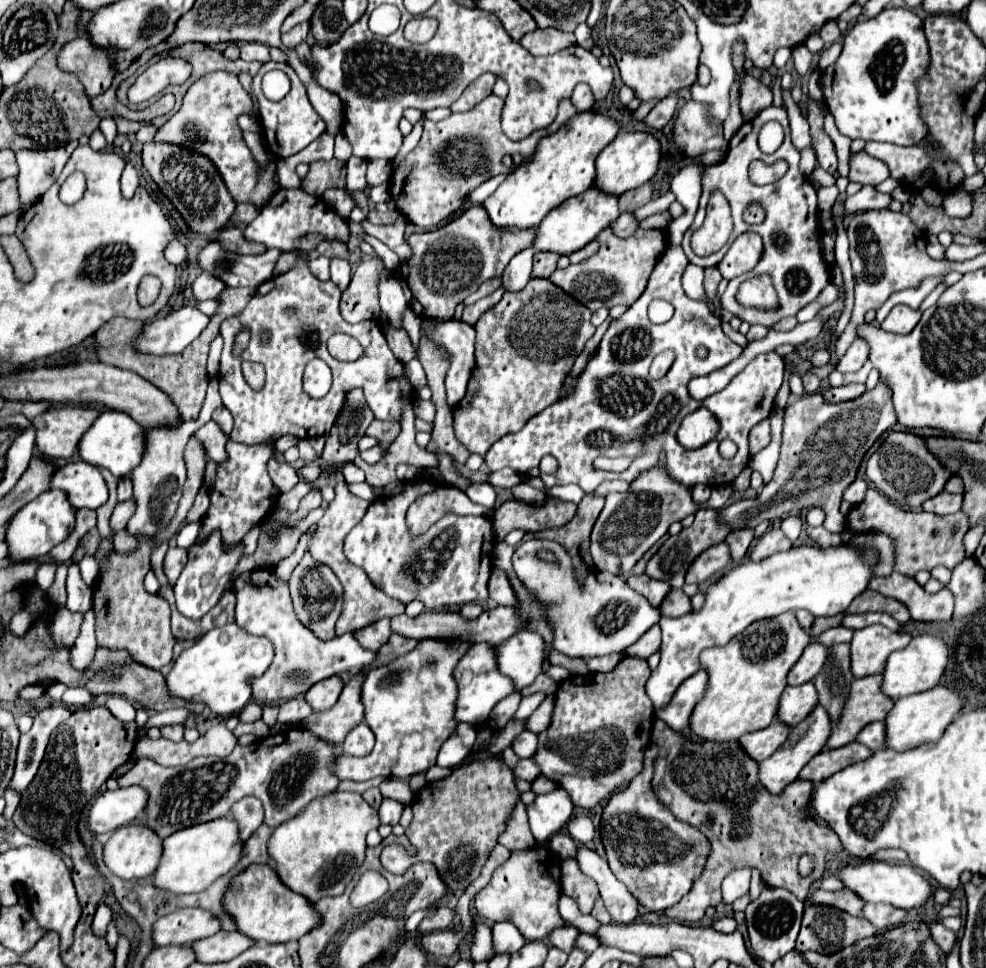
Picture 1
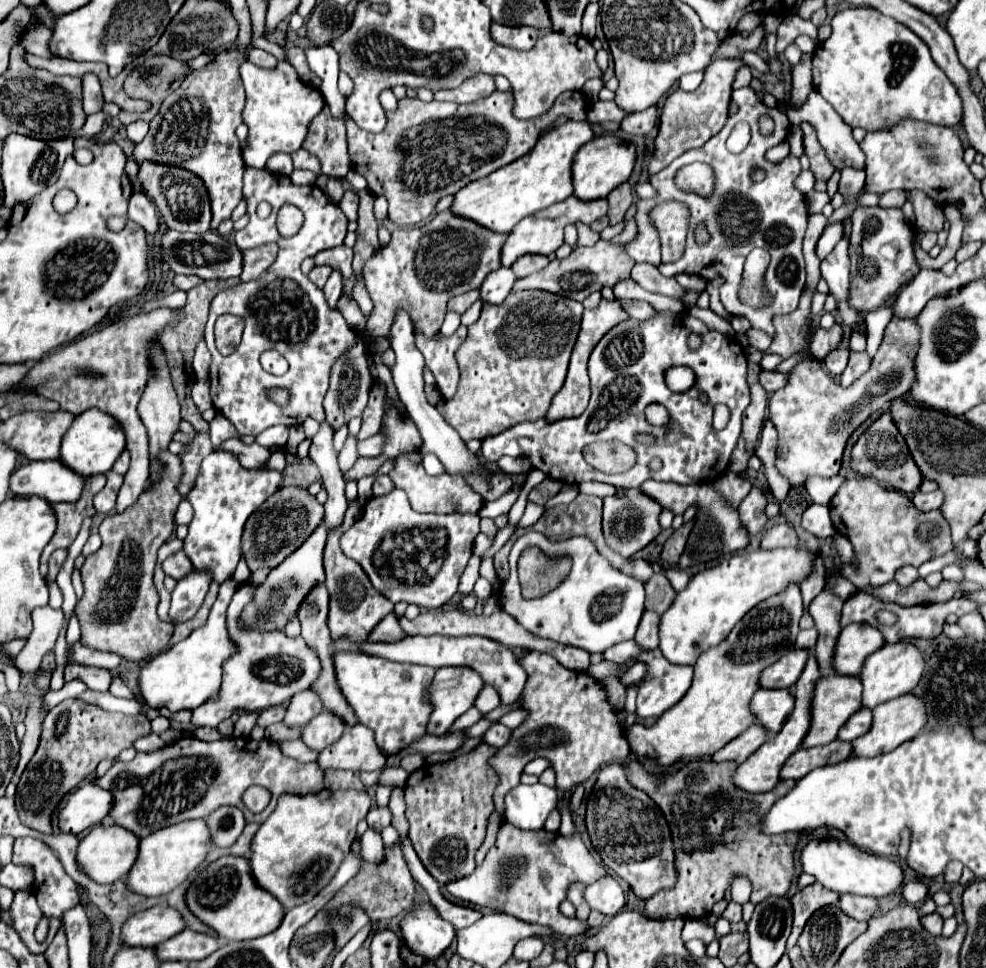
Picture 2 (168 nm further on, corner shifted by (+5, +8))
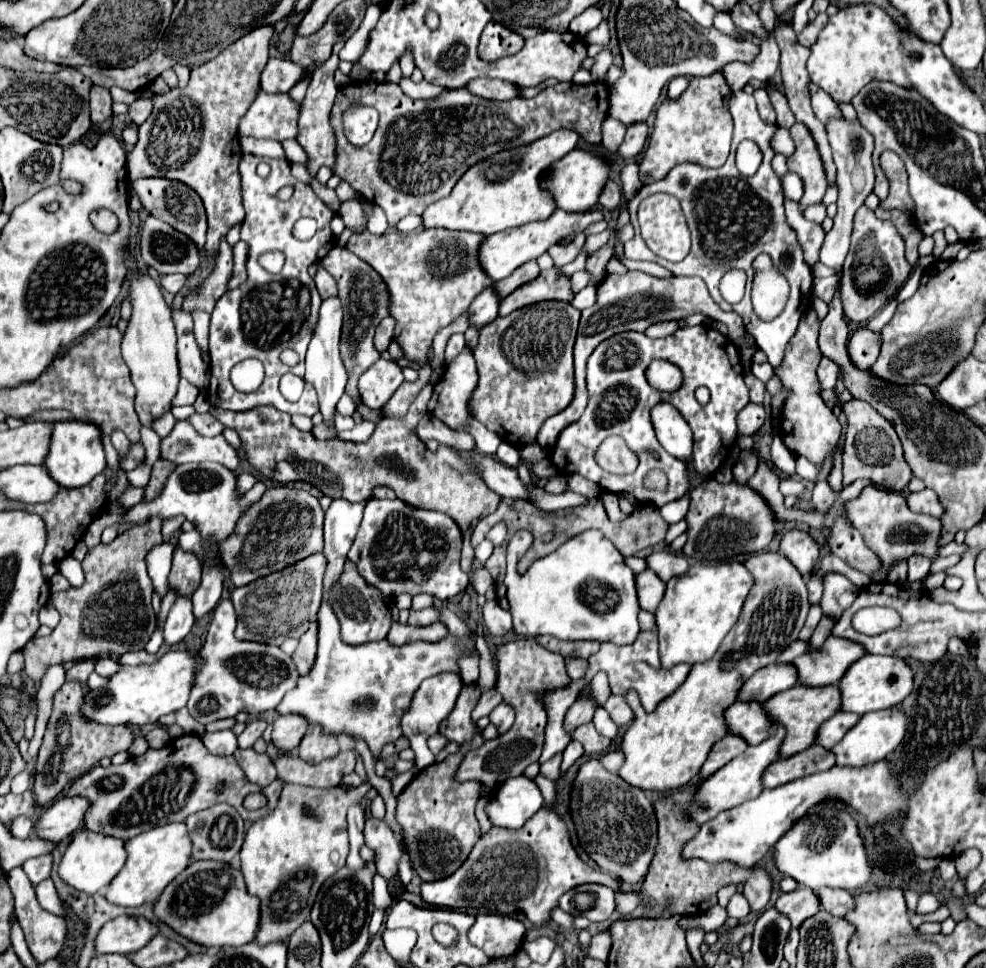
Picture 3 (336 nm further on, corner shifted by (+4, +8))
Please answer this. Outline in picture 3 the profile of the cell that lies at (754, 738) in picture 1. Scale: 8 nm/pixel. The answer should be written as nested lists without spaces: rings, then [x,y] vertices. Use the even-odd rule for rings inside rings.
[[[725,736],[723,740],[719,740],[711,752],[707,762],[701,768],[701,776],[711,776],[713,772],[717,772],[719,768],[723,768],[727,762],[731,762],[735,756],[739,756],[741,752],[745,752],[747,744],[745,740],[741,740],[741,736]]]

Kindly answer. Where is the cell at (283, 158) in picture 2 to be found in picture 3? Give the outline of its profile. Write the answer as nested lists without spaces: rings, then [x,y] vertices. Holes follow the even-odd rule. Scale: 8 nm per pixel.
[[[241,138],[241,148],[245,154],[259,154],[263,158],[285,158],[285,150],[281,142],[275,140],[255,140],[255,138]]]

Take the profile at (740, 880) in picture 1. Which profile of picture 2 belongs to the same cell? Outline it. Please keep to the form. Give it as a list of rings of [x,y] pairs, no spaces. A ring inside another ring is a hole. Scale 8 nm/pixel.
[[[736,878],[734,882],[732,882],[732,888],[730,888],[730,892],[732,892],[732,900],[734,902],[738,902],[738,904],[746,904],[748,902],[748,898],[750,898],[750,884],[748,884],[748,880],[744,880],[744,878]]]

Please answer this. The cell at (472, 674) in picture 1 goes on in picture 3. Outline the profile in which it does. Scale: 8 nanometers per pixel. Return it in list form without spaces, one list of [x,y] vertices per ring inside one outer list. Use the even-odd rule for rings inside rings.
[[[443,672],[443,674],[437,674],[433,678],[427,678],[425,684],[421,684],[419,690],[415,692],[413,702],[411,702],[409,710],[405,712],[405,716],[401,720],[401,726],[403,726],[403,734],[411,740],[411,748],[417,754],[417,768],[419,770],[423,770],[423,768],[427,768],[435,762],[435,756],[427,748],[427,738],[431,734],[437,734],[439,726],[441,726],[441,720],[445,720],[445,716],[449,716],[449,712],[453,712],[461,688],[463,688],[463,682],[461,682],[459,674]]]

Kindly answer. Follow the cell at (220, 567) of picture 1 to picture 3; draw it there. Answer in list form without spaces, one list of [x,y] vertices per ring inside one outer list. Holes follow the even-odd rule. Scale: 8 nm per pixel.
[[[179,596],[175,600],[167,616],[167,622],[165,622],[165,642],[167,644],[177,644],[189,634],[195,622],[195,616],[191,610],[193,610],[191,596]]]

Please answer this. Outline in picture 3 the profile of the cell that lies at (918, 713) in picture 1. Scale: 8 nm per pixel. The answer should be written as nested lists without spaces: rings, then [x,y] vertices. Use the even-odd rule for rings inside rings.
[[[899,706],[861,716],[861,720],[847,732],[847,736],[837,746],[833,746],[837,764],[839,766],[865,766],[865,764],[883,760],[901,744],[901,740],[905,738],[905,728],[907,728],[907,716],[905,716],[905,710]]]

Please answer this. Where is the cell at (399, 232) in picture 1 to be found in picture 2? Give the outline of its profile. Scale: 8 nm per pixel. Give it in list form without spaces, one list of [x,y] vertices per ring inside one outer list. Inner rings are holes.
[[[346,190],[344,196],[340,198],[338,206],[340,206],[342,212],[348,216],[348,220],[357,220],[359,197],[355,192],[352,192],[352,190]]]

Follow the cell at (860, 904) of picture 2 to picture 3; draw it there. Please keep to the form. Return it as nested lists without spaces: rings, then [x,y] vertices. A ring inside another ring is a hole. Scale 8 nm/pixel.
[[[823,888],[819,890],[819,898],[821,898],[821,908],[831,912],[833,916],[845,916],[855,908],[855,896],[845,890]]]

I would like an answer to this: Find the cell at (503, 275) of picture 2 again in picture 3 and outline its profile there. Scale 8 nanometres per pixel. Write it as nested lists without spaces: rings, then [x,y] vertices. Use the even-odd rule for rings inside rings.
[[[493,286],[485,288],[485,292],[481,292],[473,304],[469,306],[469,324],[481,328],[489,322],[493,322],[499,314],[499,304],[501,304],[501,296],[497,296],[497,292],[493,292]]]

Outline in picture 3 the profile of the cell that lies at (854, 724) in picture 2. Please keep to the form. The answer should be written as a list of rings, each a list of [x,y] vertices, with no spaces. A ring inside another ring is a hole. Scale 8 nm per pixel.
[[[839,712],[831,716],[825,724],[821,724],[819,734],[817,734],[817,744],[823,748],[833,748],[833,744],[841,742],[845,732],[849,732],[849,728],[853,728],[853,724],[857,724],[859,718],[861,716],[853,712]]]

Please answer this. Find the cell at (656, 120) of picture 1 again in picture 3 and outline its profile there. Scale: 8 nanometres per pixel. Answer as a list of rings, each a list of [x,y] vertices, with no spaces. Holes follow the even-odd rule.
[[[635,122],[635,124],[631,124],[627,128],[627,134],[625,134],[625,140],[623,140],[621,148],[619,148],[619,154],[625,156],[625,158],[631,158],[631,156],[639,154],[643,150],[647,138],[649,138],[649,126],[647,126],[647,122]]]

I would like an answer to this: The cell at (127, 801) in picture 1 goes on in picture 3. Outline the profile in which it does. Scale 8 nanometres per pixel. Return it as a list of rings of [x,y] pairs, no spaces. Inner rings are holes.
[[[61,796],[55,800],[47,812],[39,818],[37,836],[43,840],[63,840],[75,834],[83,826],[85,812],[89,810],[89,800],[83,796]]]

